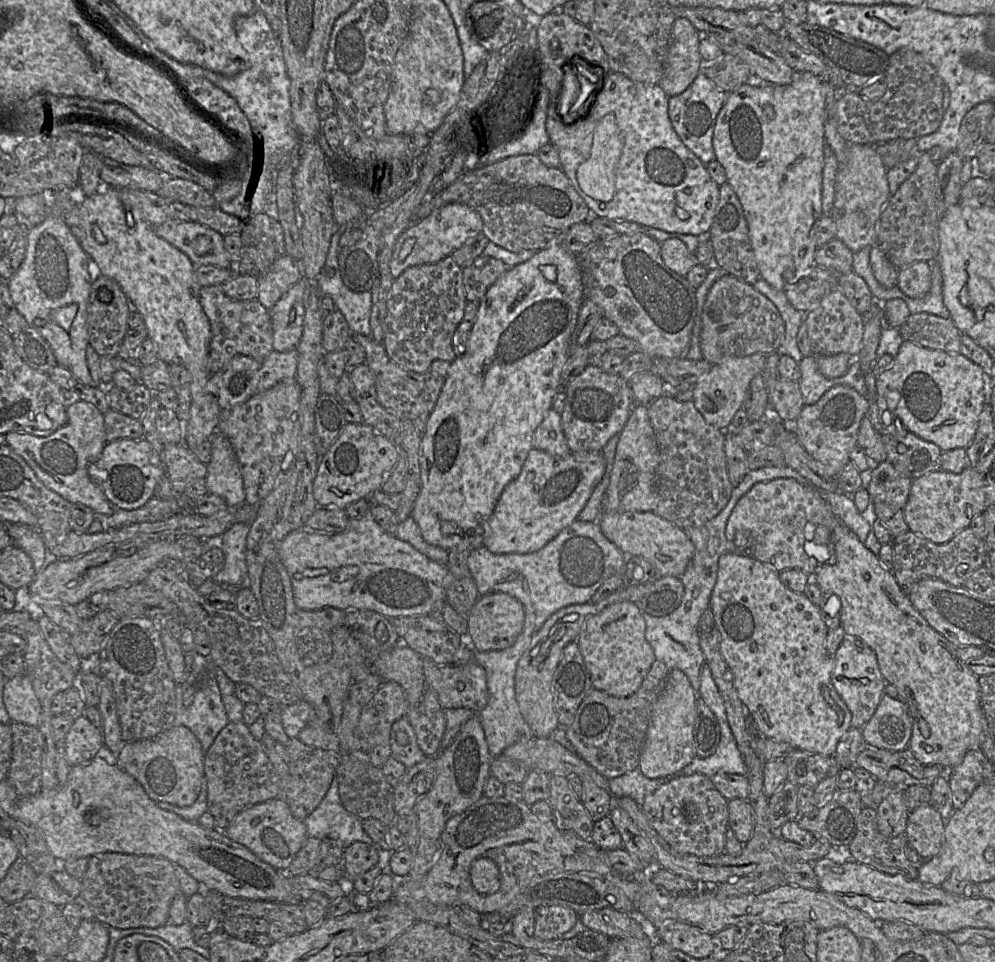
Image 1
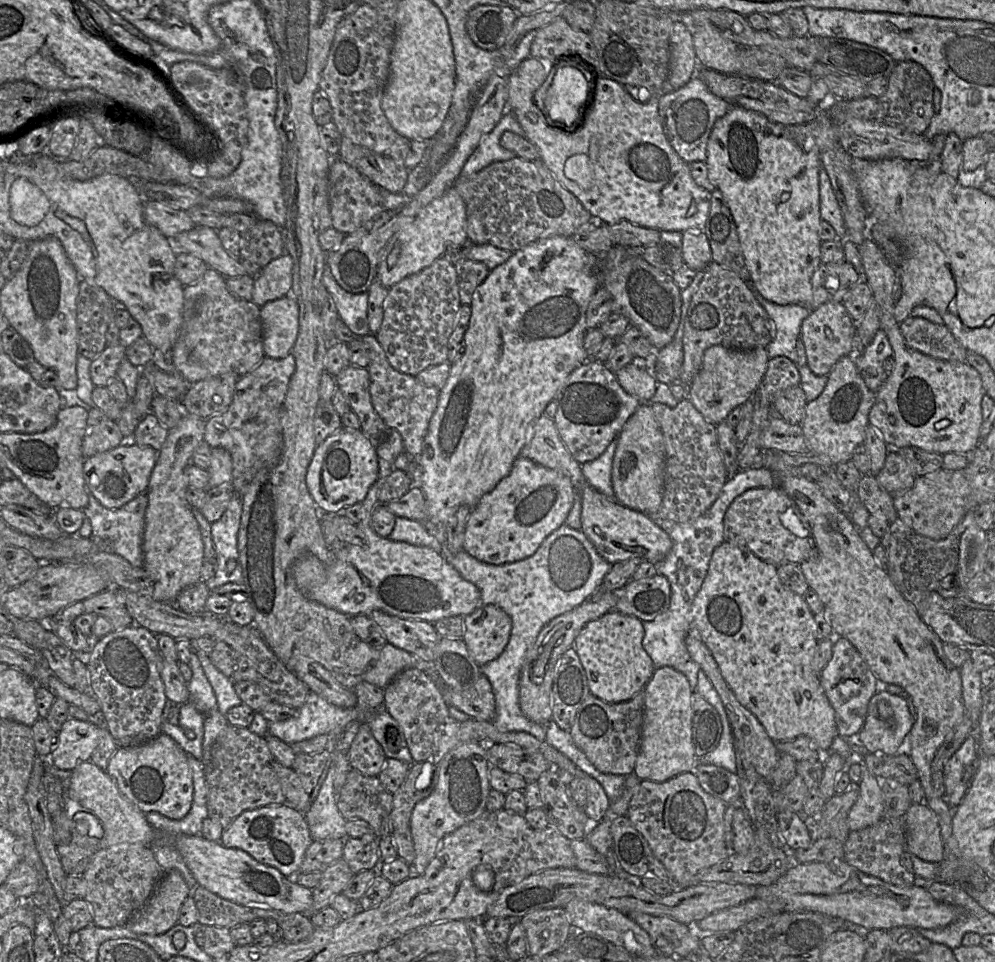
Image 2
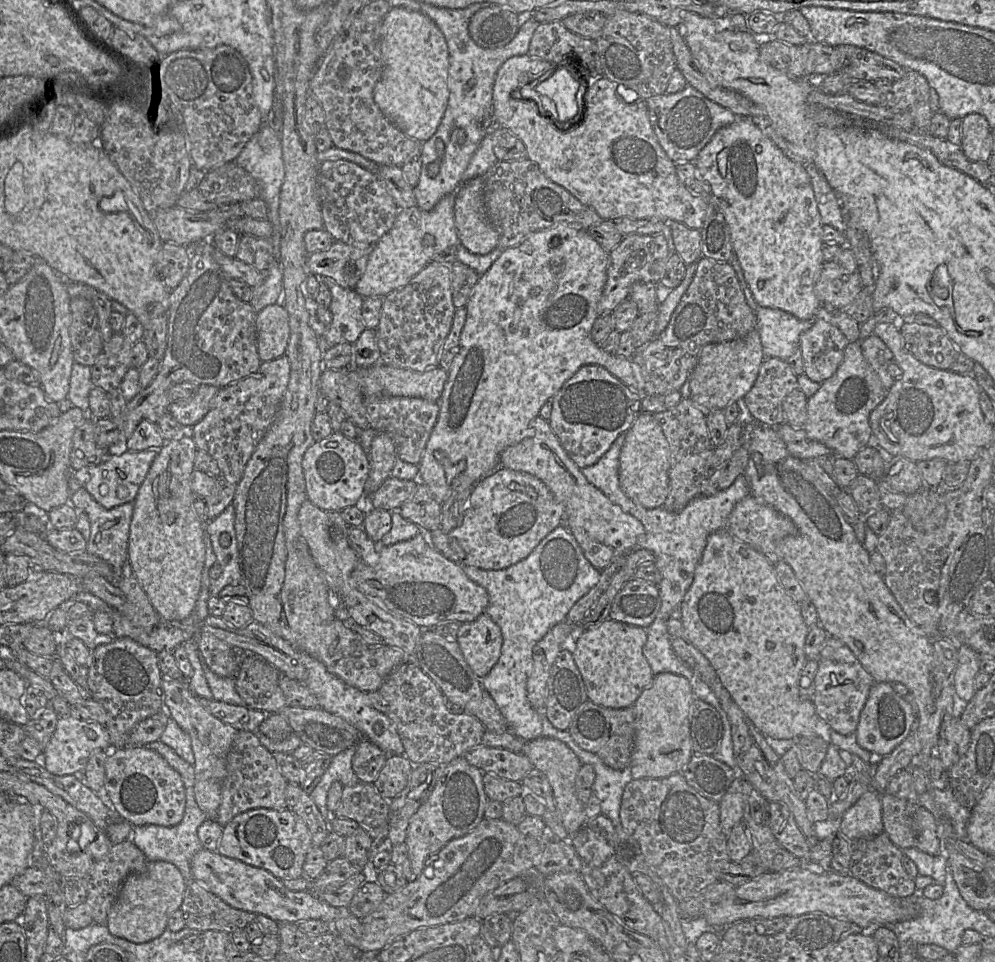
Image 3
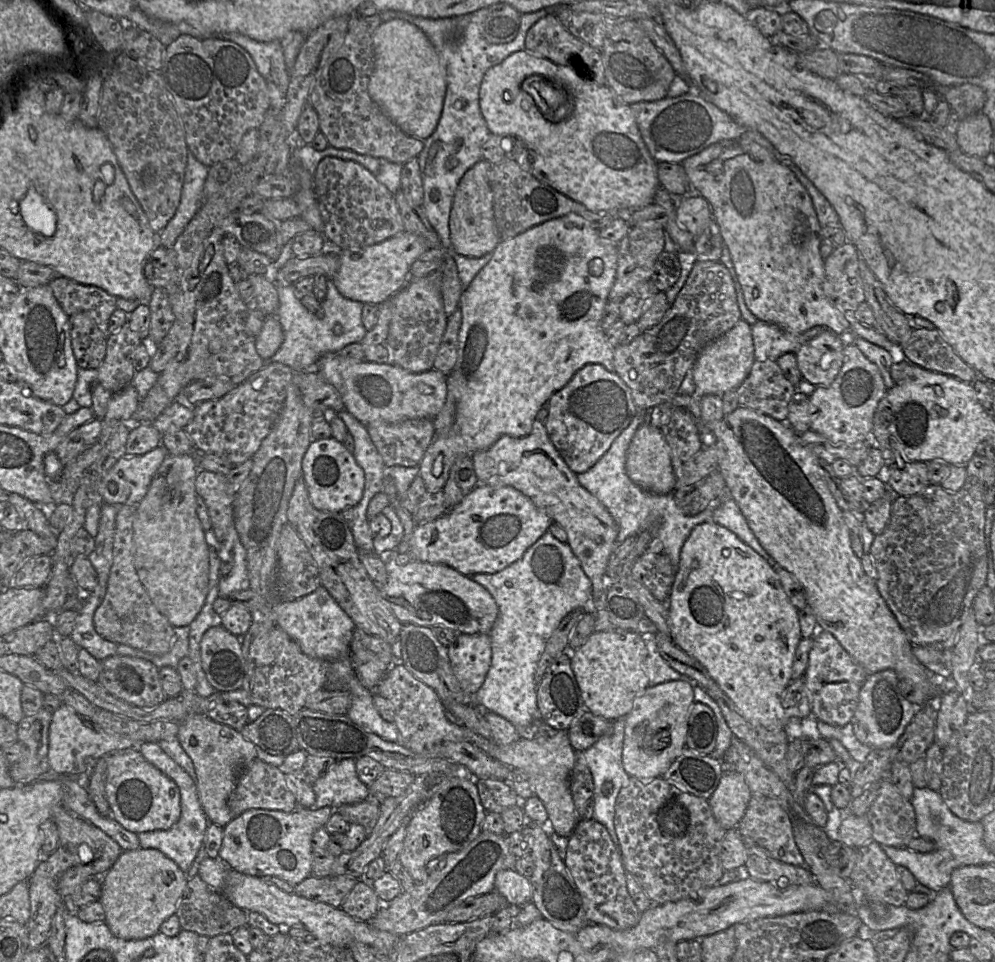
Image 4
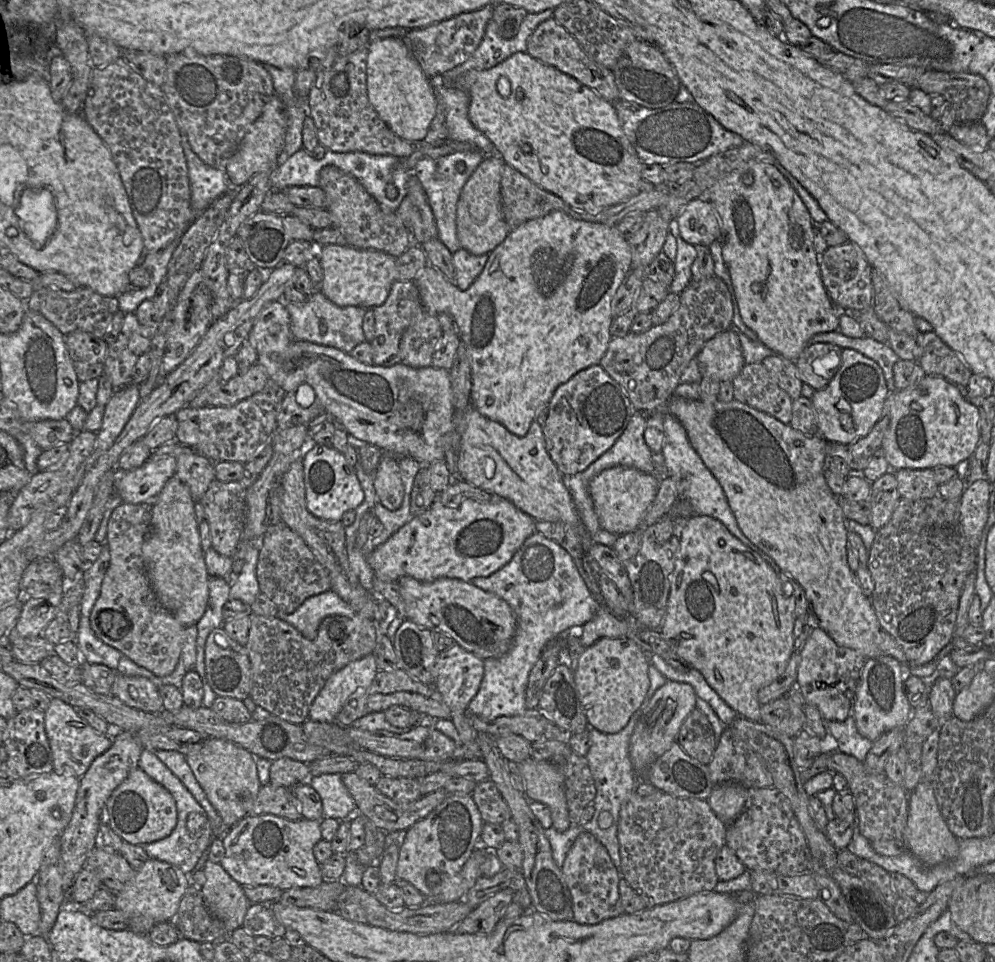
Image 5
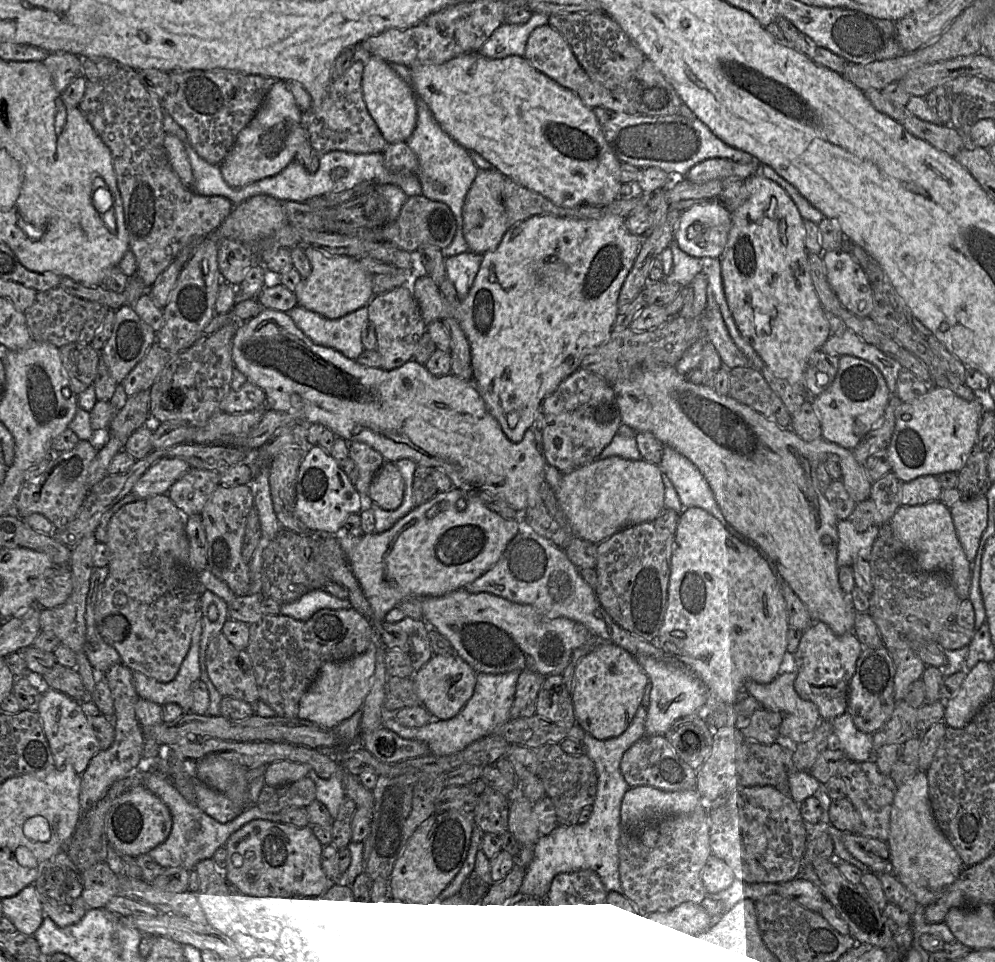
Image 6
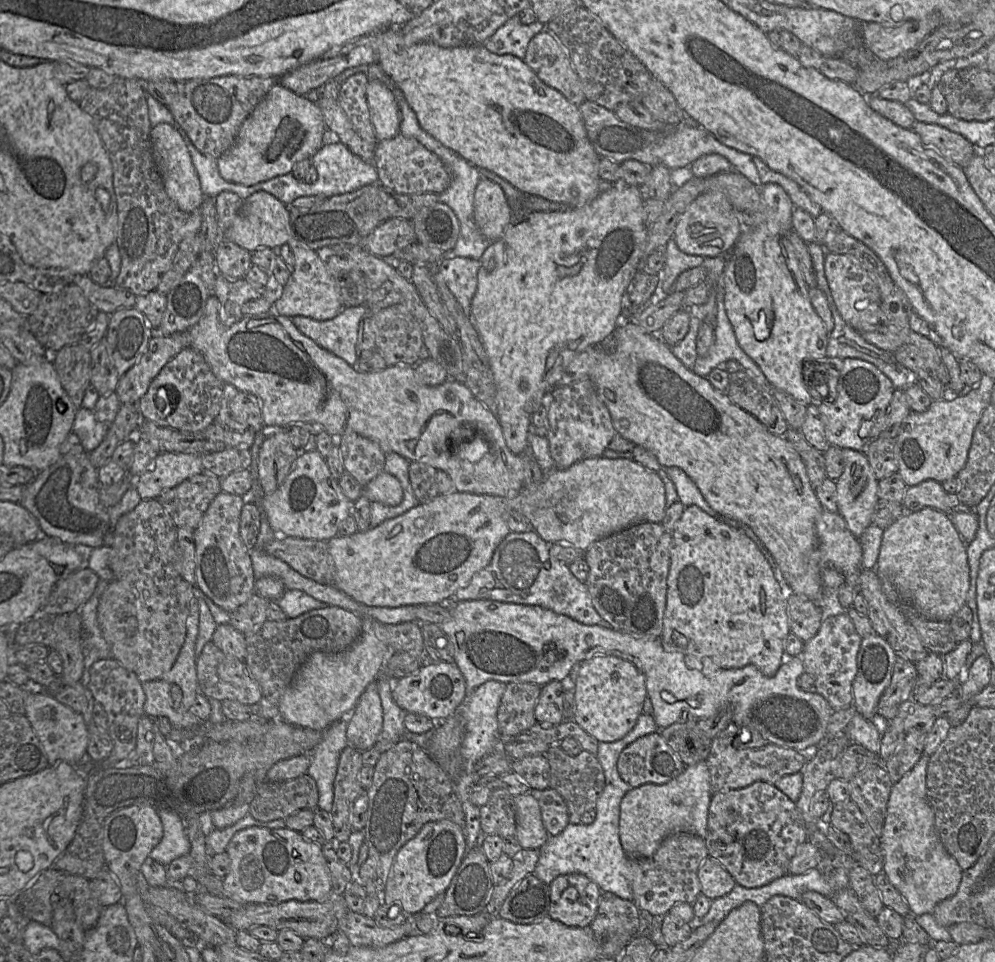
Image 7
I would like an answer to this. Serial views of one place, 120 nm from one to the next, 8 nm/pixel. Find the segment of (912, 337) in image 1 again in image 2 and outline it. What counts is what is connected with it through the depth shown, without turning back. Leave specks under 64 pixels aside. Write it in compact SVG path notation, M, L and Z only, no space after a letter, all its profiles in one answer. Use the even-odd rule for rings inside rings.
M910 315L899 327L911 349L941 360L966 362L967 350L945 324Z

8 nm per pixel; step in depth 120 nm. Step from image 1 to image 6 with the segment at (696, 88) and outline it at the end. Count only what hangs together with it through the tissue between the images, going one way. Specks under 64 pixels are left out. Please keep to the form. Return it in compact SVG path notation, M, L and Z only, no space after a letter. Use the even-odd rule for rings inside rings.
M595 107L593 112L608 146L620 163L639 168L658 167L668 174L679 173L685 176L694 165L708 158L726 158L743 164L756 160L749 153L722 141L698 118L690 119L681 114L630 115L603 107Z

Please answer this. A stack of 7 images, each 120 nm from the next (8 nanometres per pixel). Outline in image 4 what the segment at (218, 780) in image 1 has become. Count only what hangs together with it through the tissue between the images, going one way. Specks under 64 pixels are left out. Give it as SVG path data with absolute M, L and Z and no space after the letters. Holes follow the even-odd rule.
M255 758L239 777L228 806L237 816L249 809L293 812L298 804L279 768Z

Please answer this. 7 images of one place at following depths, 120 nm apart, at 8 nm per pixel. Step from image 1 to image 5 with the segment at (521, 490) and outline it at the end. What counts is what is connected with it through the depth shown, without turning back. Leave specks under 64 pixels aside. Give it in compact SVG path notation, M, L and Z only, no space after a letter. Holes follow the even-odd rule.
M494 496L489 502L467 499L457 507L444 506L439 500L435 500L426 511L419 515L412 516L410 520L390 536L385 543L371 550L367 554L367 562L372 568L374 576L382 581L398 581L401 577L410 576L422 582L433 582L439 578L454 578L470 582L475 577L488 577L507 564L524 541L536 532L535 526L536 521L532 517L518 509L511 501L498 496Z

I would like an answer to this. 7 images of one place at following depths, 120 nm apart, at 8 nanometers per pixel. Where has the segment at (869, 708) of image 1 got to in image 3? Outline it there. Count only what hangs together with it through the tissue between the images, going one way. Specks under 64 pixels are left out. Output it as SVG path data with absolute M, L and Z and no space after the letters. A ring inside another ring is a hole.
M828 636L818 657L813 703L829 729L849 735L856 731L860 713L868 698L874 678L864 669L850 648L836 637Z

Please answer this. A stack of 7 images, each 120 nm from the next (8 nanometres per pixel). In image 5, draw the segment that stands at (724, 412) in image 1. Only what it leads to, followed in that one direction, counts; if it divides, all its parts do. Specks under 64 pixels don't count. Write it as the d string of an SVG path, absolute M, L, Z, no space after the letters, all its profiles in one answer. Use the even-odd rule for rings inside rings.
M732 329L708 340L697 354L702 377L718 381L733 381L745 365L741 343Z

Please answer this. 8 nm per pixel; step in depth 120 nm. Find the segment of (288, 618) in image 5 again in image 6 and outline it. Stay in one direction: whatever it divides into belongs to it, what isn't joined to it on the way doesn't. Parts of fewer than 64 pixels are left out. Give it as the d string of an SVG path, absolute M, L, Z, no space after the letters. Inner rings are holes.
M323 589L312 590L298 600L281 604L280 613L296 620L309 620L317 611L322 609L351 608L348 599L339 599Z

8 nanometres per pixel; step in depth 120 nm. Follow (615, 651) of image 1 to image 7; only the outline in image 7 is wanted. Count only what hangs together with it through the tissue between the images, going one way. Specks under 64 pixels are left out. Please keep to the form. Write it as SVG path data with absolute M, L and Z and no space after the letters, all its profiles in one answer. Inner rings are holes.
M595 655L580 663L573 720L598 742L615 742L633 729L646 697L645 676L633 663L613 655Z

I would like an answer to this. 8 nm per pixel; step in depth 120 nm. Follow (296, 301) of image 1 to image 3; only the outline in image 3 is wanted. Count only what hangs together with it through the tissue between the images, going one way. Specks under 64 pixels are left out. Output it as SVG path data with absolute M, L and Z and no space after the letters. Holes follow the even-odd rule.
M268 305L256 316L258 355L262 362L277 359L286 353L289 337L289 316L284 306Z

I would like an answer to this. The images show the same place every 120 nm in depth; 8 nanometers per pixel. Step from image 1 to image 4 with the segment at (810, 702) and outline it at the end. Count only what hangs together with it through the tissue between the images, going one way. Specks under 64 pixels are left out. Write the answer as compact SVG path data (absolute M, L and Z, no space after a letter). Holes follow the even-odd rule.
M708 521L704 522L702 524L699 524L695 526L691 533L689 534L688 538L686 539L682 550L681 550L681 557L680 557L680 562L678 565L678 568L676 570L675 574L675 579L674 583L672 585L672 590L670 592L670 596L667 601L667 607L669 610L669 617L668 617L668 624L670 627L670 638L672 641L677 645L680 649L694 657L696 660L698 660L707 670L708 675L718 684L718 686L721 688L721 690L727 695L727 697L733 702L734 706L738 710L738 712L748 721L761 725L765 727L766 729L769 730L780 730L780 729L785 729L786 725L788 724L788 720L790 718L795 718L795 717L787 717L782 704L781 704L781 695L783 691L786 689L786 687L790 684L792 681L792 667L793 667L793 662L794 662L794 657L795 657L795 652L797 649L797 646L799 642L802 639L801 635L801 628L800 628L800 623L799 623L799 616L798 616L798 610L797 608L790 602L788 599L782 584L780 582L780 578L776 572L776 570L769 565L769 563L761 556L759 555L756 551L754 551L750 546L748 546L746 543L744 543L741 539L739 539L733 532L728 530L727 528L715 523L714 521Z

